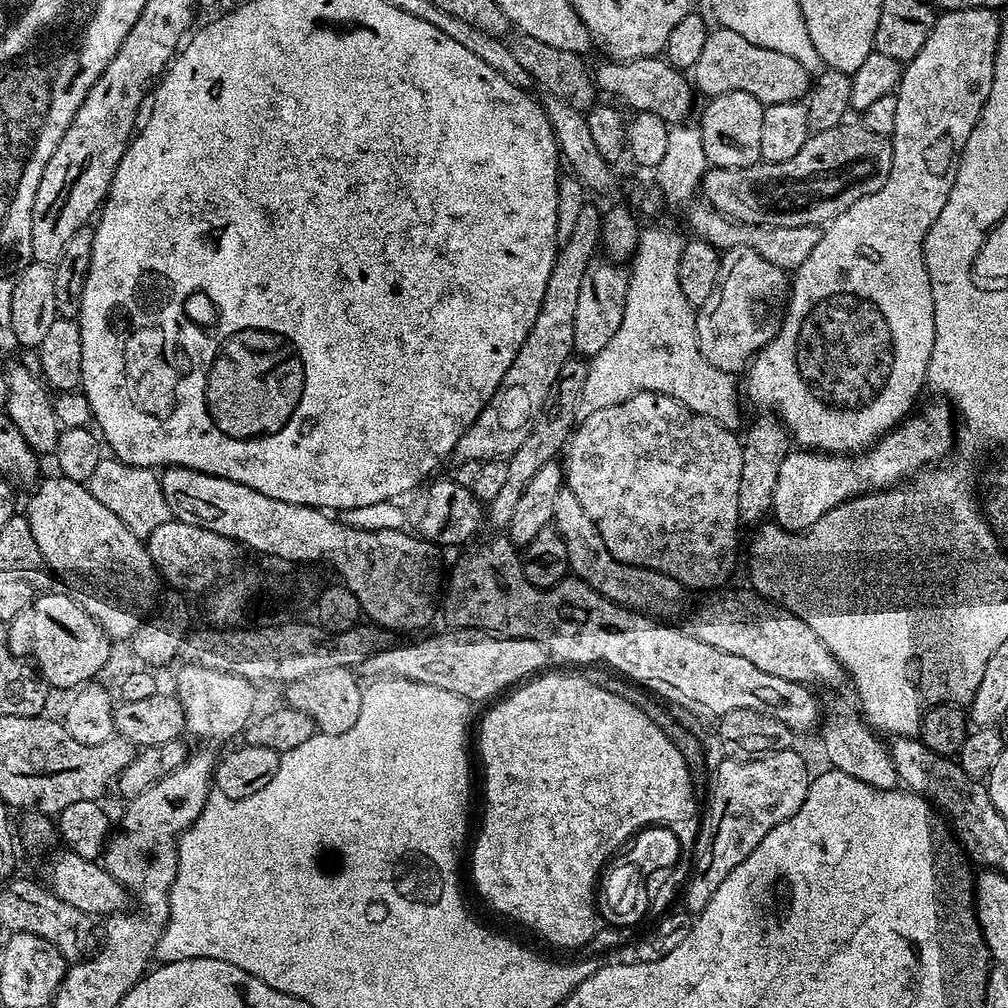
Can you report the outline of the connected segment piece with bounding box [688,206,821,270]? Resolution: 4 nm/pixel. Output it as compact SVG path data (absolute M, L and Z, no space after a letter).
M699 206L688 216L688 224L693 228L699 239L713 244L715 248L727 250L729 248L749 248L754 254L762 254L766 262L774 262L774 266L785 270L795 270L810 258L810 250L818 246L821 229L817 225L810 226L778 226L768 228L765 224L739 224L737 220L730 220L721 212L707 206Z

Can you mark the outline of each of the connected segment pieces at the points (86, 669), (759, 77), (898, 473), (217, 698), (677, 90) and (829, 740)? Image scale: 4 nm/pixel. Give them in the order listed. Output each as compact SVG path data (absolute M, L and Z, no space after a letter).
M64 592L37 595L25 612L7 621L8 645L13 656L34 661L45 684L53 689L76 690L99 677L96 675L107 666L114 644L104 633L104 627L81 606L75 595Z
M719 26L709 31L706 47L698 62L694 62L690 69L690 80L695 91L705 92L705 97L742 90L746 94L754 94L754 98L758 98L765 106L778 102L803 101L810 91L810 74L799 62L794 62L794 58L778 54L778 50L754 46L746 42L742 34L734 34L734 30Z
M936 403L940 404L928 404L924 412L917 411L901 420L895 428L891 428L885 436L880 437L871 448L863 452L829 454L815 450L789 451L788 457L782 462L782 467L778 469L778 482L774 486L771 515L775 523L788 532L803 534L814 526L814 522L818 522L818 518L822 518L822 514L834 510L834 506L869 492L883 492L885 488L895 488L901 482L907 482L913 476L925 471L933 462L943 461L940 459L952 448L954 412L947 403Z
M187 662L181 665L176 672L174 694L180 699L184 711L187 735L201 736L202 739L213 740L216 744L222 743L223 740L232 740L235 736L237 739L257 711L257 685L241 676L207 669L206 666Z
M653 56L627 60L604 60L594 70L594 82L601 93L608 93L630 106L631 111L657 114L670 126L683 123L692 108L694 90L687 77L667 59Z
M832 700L828 708L826 704L822 723L818 728L825 758L832 763L829 765L835 771L850 774L850 778L858 778L858 782L866 782L866 786L874 786L878 790L895 789L900 784L900 779L894 770L889 745L869 728L867 720L853 705L852 708L844 700Z

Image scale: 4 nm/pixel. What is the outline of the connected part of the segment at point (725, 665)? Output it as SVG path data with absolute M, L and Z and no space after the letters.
M496 534L493 540L480 544L465 560L456 564L452 577L447 577L448 593L442 596L442 612L448 615L449 625L457 628L482 628L485 632L494 632L502 636L517 636L542 642L548 647L549 653L568 664L584 664L583 666L607 666L619 675L644 686L661 684L672 692L677 692L684 700L705 708L708 712L723 714L730 710L745 708L758 710L758 714L770 714L770 718L778 718L794 734L808 732L817 727L822 716L822 708L816 705L816 698L807 683L786 678L774 678L772 672L758 670L754 662L746 662L738 654L726 654L726 650L718 650L714 646L706 646L698 638L687 631L671 628L668 624L659 624L659 619L648 614L633 612L630 608L622 608L613 600L599 596L585 580L566 578L553 588L536 588L528 581L524 573L521 553L517 545L507 535Z

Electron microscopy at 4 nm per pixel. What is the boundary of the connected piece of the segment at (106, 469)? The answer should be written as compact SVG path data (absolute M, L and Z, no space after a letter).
M101 458L94 474L86 481L86 486L106 510L118 514L122 522L130 530L130 534L146 538L158 526L172 519L170 506L166 506L166 494L162 494L160 477L153 469L139 468L115 458Z

